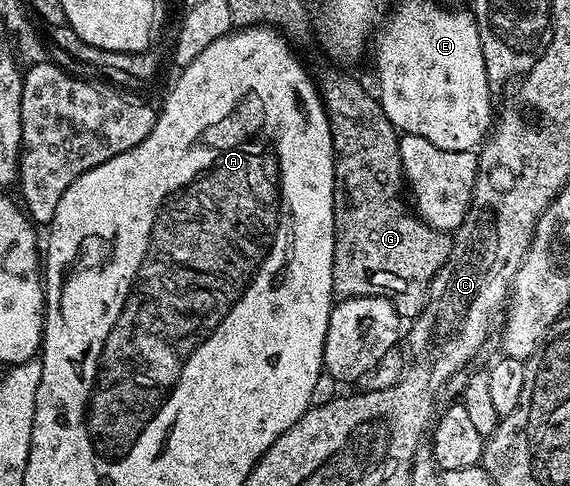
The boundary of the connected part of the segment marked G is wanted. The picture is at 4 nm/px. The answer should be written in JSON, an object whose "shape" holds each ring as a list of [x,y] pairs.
{"shape":[[[325,72],[319,79],[319,91],[321,100],[325,104],[325,113],[331,126],[331,138],[333,139],[333,221],[335,222],[335,250],[333,251],[333,294],[334,297],[342,300],[351,299],[353,296],[381,296],[385,297],[397,308],[401,318],[416,318],[423,310],[425,300],[429,297],[429,284],[435,278],[435,274],[447,262],[450,250],[453,249],[453,242],[450,233],[441,232],[433,228],[416,215],[407,213],[401,209],[401,200],[397,195],[403,189],[403,173],[401,170],[401,145],[399,133],[393,127],[393,123],[383,114],[383,106],[376,95],[373,96],[353,76],[345,72]]]}

